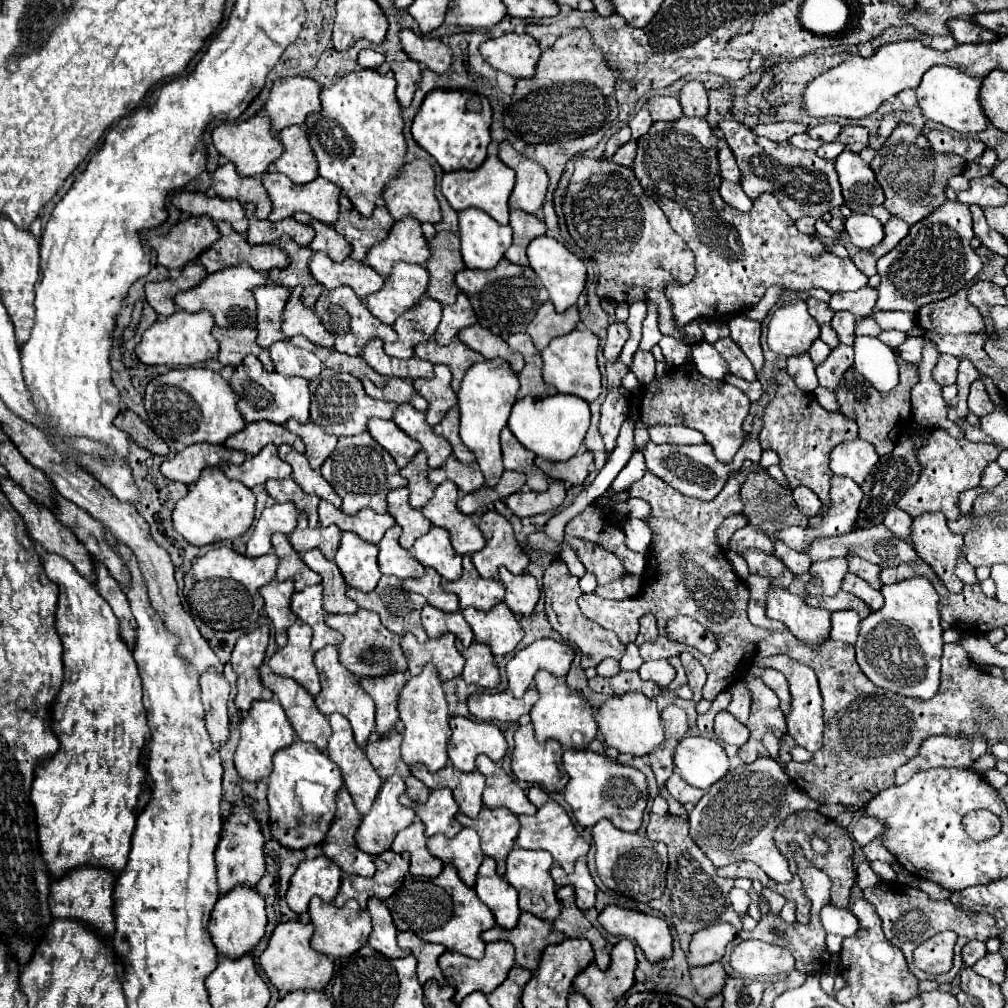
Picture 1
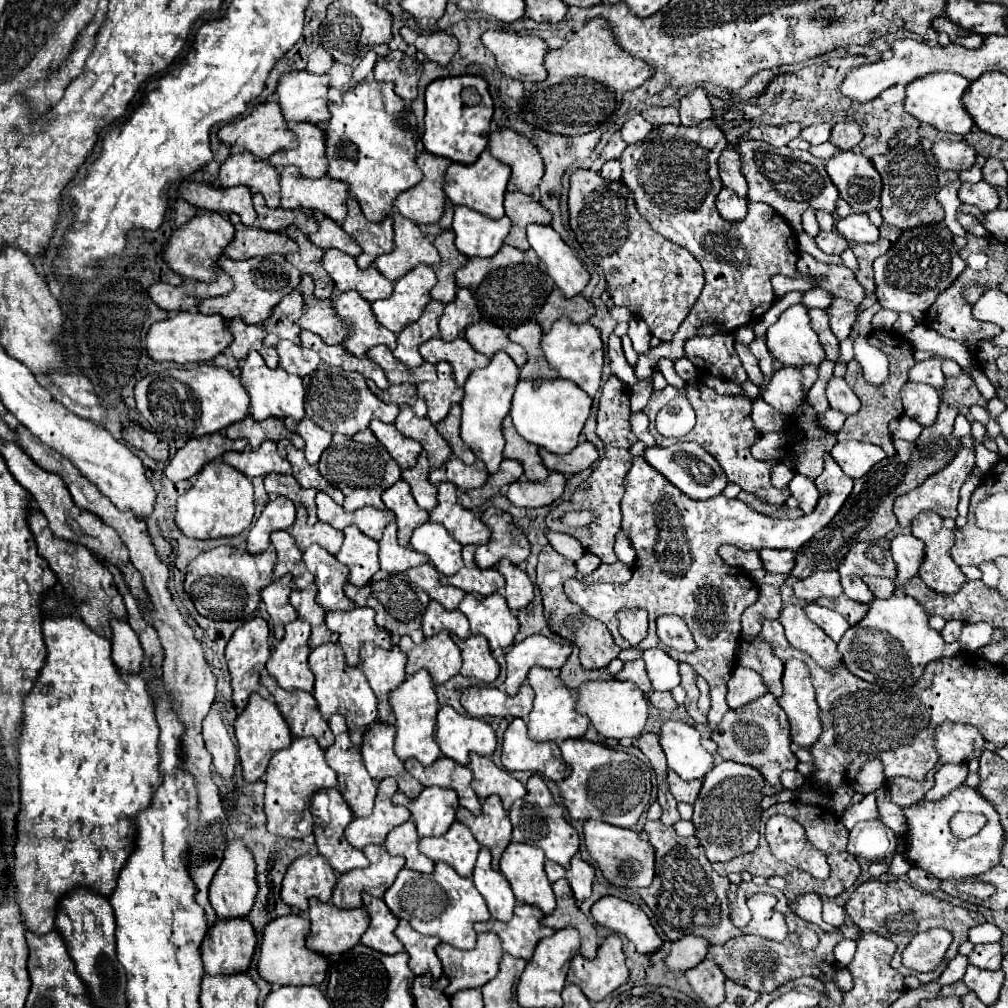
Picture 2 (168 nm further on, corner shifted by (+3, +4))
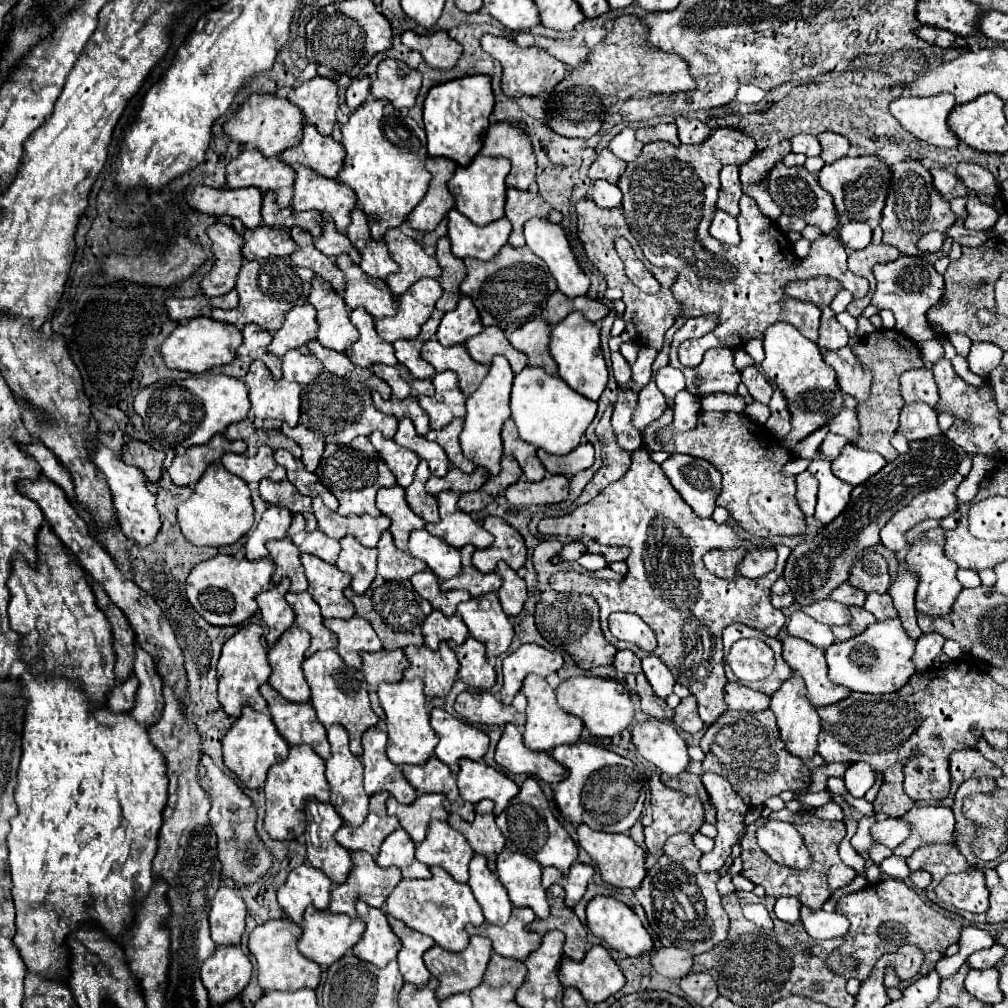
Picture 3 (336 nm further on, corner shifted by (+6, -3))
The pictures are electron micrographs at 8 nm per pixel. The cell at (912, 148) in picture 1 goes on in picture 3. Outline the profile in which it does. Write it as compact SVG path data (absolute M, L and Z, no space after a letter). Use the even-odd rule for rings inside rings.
M912 159L890 165L890 171L892 171L892 181L894 183L890 185L888 199L886 199L886 205L884 205L884 211L882 211L882 221L880 221L880 227L884 231L882 243L900 249L906 255L922 255L922 251L916 245L918 239L928 231L940 231L940 233L944 233L944 247L940 251L932 253L932 257L926 255L926 261L934 263L936 259L948 255L952 239L946 231L956 221L956 217L950 211L948 199L944 199L942 193L932 185L930 171L920 161L912 161Z

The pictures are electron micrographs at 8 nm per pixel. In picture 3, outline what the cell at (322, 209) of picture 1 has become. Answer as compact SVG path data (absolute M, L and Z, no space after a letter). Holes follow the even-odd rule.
M294 167L294 211L326 211L334 219L338 231L346 231L350 225L350 211L356 207L356 195L350 187L316 175L308 167Z

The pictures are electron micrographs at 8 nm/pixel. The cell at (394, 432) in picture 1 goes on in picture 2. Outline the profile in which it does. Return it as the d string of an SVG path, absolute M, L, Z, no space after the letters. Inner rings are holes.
M373 420L369 428L377 436L377 440L389 450L389 454L395 458L395 462L401 468L413 468L413 464L417 462L417 456L421 452L421 444L417 440L405 438L403 434L397 432L397 428L393 424L385 424L381 420Z

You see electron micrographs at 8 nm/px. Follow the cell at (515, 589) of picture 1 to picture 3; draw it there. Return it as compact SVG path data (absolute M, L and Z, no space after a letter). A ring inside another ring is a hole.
M498 563L496 567L498 575L502 577L502 587L498 591L498 597L500 597L500 603L504 607L504 613L508 617L514 617L522 611L524 607L524 601L528 599L528 593L526 593L526 583L522 577L518 577L516 571L512 571L506 563Z

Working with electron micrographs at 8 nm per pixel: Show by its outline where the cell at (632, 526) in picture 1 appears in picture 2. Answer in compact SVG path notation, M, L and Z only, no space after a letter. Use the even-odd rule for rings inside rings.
M623 530L617 534L615 554L617 554L619 562L623 562L627 566L633 566L633 562L635 562L635 550L633 550L633 546L631 546L631 542L629 542L629 538L627 538L627 534Z

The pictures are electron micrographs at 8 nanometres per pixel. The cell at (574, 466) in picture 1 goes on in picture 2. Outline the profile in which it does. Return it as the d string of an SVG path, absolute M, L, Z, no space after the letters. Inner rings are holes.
M583 442L579 446L575 446L569 454L551 454L549 450L545 448L539 448L539 456L543 460L543 464L547 466L547 470L553 470L553 472L561 472L565 476L573 476L585 468L589 468L595 460L597 460L597 448L589 442Z

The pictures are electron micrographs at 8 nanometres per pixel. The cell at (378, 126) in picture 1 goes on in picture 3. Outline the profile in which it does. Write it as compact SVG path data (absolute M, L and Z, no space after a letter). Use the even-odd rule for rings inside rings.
M386 99L364 101L350 113L348 123L344 123L340 131L340 143L346 157L336 179L356 191L358 203L368 217L372 237L382 239L386 229L398 227L406 219L428 189L430 173L424 169L424 161L428 157L426 133L408 117L408 113L394 109Z

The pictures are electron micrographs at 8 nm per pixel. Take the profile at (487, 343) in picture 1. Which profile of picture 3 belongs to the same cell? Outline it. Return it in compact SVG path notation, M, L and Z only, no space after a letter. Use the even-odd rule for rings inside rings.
M486 327L482 333L470 337L466 341L466 349L482 365L490 365L494 355L504 355L510 361L514 373L520 373L526 367L526 355L510 345L500 327Z

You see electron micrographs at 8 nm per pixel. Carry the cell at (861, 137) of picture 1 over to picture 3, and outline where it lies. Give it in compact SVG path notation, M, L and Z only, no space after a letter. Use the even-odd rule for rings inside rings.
M824 131L824 133L818 135L818 141L820 141L820 145L822 145L822 155L820 155L820 157L822 157L826 163L834 163L834 161L838 161L838 159L842 159L842 157L848 155L850 143L848 143L848 139L842 137L842 135L836 135L836 133L832 133L832 131Z

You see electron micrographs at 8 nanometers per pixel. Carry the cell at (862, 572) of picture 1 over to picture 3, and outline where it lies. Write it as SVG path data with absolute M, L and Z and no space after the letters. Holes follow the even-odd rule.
M868 593L866 603L864 603L864 609L870 611L878 621L890 619L890 617L898 615L894 611L894 605L890 603L890 595L888 593L884 593L884 595L880 595L880 593Z

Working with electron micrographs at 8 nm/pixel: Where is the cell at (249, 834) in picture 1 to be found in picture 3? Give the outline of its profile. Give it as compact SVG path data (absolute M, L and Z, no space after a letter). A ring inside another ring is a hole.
M222 885L210 907L210 929L216 945L238 943L244 933L246 903L236 887Z

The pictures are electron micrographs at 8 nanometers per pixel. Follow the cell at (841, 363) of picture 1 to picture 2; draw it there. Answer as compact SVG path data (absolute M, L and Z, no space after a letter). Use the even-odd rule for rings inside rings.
M833 378L827 384L827 398L829 398L829 406L843 412L845 416L853 416L861 408L861 400L855 396L855 392L841 378Z

